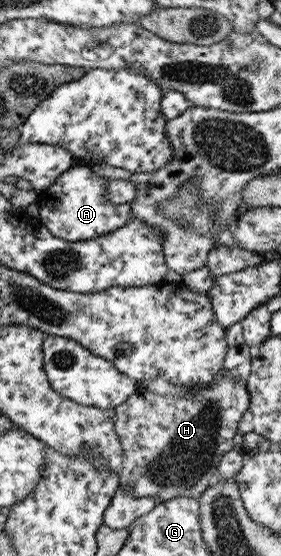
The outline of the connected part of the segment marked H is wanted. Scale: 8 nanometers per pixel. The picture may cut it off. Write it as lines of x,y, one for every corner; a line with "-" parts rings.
235,371
221,373
207,386
184,386
184,394
180,394
180,396
176,396
175,394
157,394
152,390
147,390
143,385
139,385
138,389
123,404
114,408
116,412
114,432
119,435
124,452
122,471
120,472
119,479
128,486
128,491
134,497
150,496
157,499
158,502
171,500
176,496
188,496
189,498
198,499
207,487
219,481
219,476
215,471
223,454
233,448
233,436
238,431
239,421
243,413
247,410
248,404
249,393
246,389
246,383
243,384
240,381
238,373

